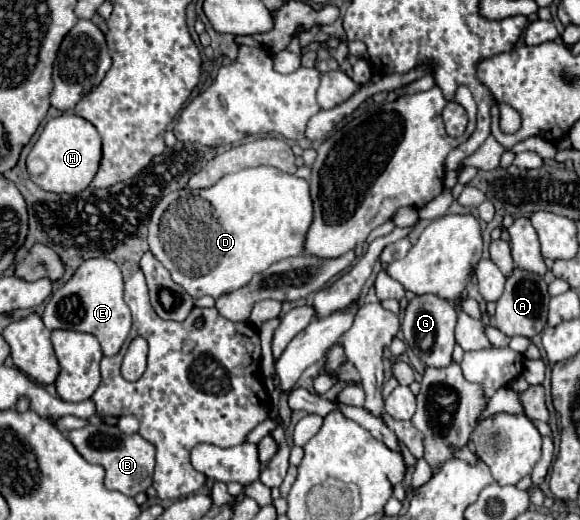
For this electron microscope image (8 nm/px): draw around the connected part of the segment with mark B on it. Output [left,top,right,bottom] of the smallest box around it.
[68,425,156,497]

